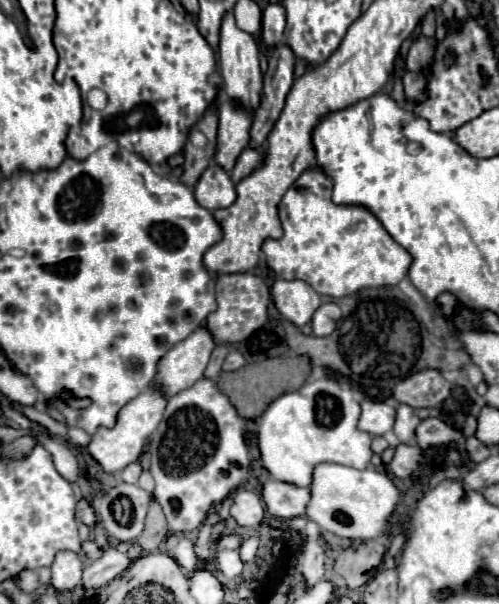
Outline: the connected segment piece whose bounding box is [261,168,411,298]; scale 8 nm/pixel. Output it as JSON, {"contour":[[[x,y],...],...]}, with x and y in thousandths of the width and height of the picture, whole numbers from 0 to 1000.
{"contour":[[[643,278],[611,281],[559,334],[567,391],[527,401],[535,440],[571,464],[611,464],[631,483],[663,493],[723,477],[788,474],[816,457],[824,424],[804,411],[743,348],[715,338],[667,338],[667,301]]]}

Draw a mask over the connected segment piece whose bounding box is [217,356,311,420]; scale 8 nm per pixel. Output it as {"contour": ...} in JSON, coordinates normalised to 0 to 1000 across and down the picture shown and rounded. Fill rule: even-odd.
{"contour":[[[611,589],[591,593],[535,593],[527,599],[495,603],[491,609],[479,609],[475,616],[443,616],[435,626],[435,642],[455,652],[459,666],[471,672],[475,685],[491,695],[511,695],[523,689],[535,672],[555,662],[571,649],[591,649],[607,639],[611,626],[623,619],[623,599]]]}

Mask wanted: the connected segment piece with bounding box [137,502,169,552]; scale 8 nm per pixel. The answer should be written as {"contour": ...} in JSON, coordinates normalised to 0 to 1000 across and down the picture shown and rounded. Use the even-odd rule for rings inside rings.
{"contour":[[[303,831],[291,877],[275,891],[279,904],[287,907],[287,914],[307,914],[323,904],[323,897],[335,894],[335,884],[339,884],[339,874],[331,868],[331,854],[323,848],[323,838],[315,831]]]}

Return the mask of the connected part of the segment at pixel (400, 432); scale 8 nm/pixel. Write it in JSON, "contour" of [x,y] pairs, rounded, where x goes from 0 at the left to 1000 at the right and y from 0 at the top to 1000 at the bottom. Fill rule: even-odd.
{"contour":[[[804,669],[796,675],[796,692],[792,692],[792,722],[800,725],[804,735],[836,735],[832,725],[832,709],[844,699],[844,692],[836,689],[832,675],[820,675],[812,669]]]}

